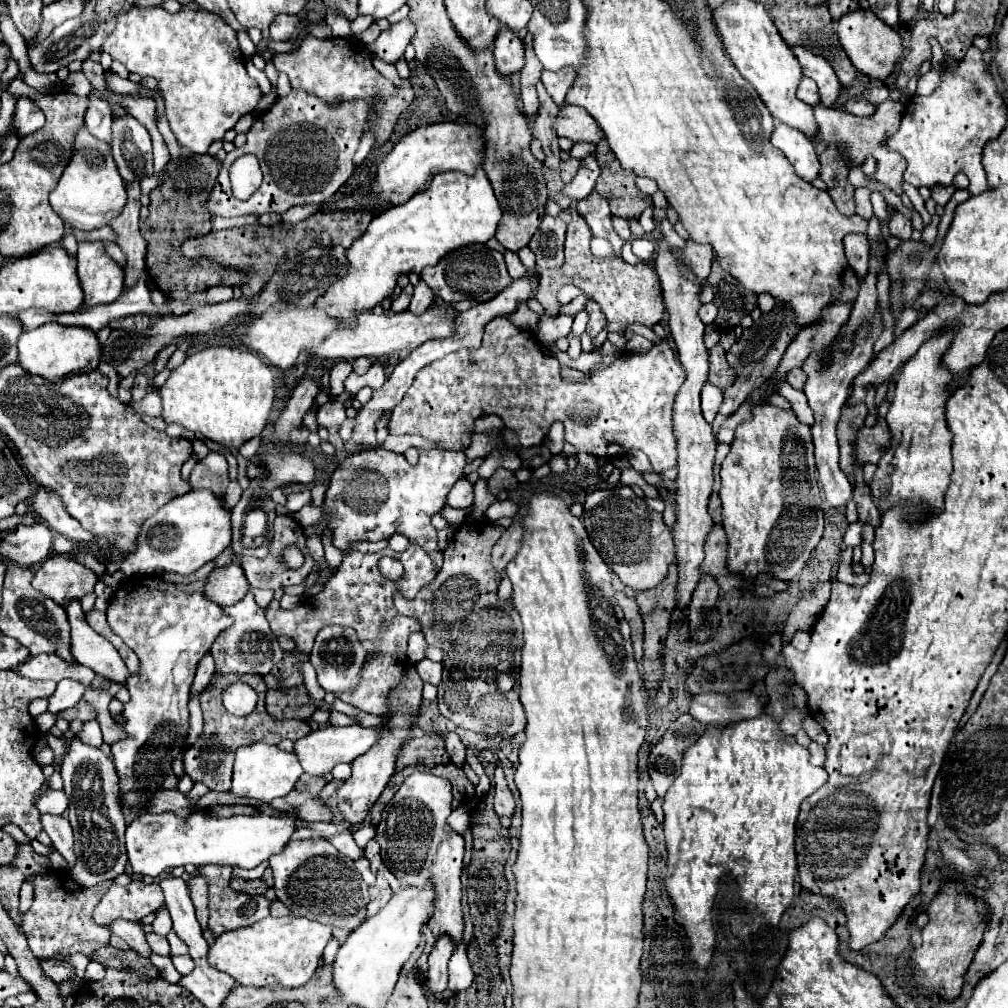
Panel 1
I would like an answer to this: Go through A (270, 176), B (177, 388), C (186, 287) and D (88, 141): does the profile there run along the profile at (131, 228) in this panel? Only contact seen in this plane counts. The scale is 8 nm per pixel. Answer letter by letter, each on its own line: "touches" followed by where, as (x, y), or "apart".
A: apart
B: apart
C: touches (145, 241)
D: touches (124, 205)

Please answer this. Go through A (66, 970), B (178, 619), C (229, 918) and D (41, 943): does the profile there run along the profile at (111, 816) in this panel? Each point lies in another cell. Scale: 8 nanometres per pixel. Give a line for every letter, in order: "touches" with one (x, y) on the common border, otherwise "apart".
A: apart
B: touches (118, 783)
C: apart
D: touches (77, 882)

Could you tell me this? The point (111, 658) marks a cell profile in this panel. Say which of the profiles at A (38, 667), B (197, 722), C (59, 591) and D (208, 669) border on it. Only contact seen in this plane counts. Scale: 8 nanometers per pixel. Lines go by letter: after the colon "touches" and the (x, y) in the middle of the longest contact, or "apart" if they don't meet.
A: touches (86, 666)
B: apart
C: touches (71, 600)
D: apart

